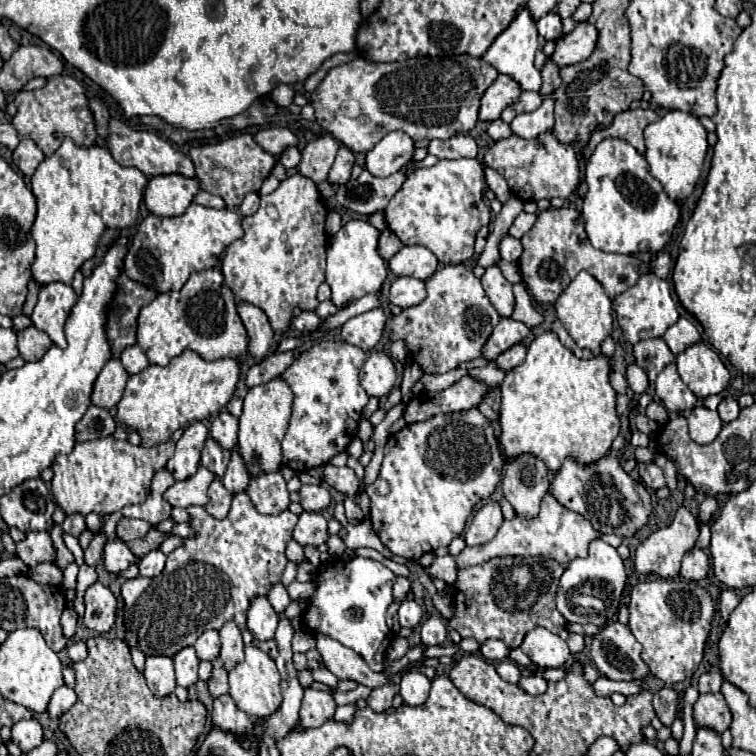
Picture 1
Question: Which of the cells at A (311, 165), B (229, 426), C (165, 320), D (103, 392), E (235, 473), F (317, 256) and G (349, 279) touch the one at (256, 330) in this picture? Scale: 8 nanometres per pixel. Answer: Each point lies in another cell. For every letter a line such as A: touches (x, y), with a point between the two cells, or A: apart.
A: apart
B: apart
C: touches (243, 327)
D: apart
E: apart
F: touches (263, 313)
G: apart

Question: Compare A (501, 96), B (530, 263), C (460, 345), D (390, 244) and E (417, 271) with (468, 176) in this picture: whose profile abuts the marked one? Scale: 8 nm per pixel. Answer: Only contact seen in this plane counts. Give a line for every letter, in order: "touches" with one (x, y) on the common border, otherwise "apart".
A: apart
B: apart
C: touches (451, 264)
D: touches (396, 235)
E: touches (428, 248)

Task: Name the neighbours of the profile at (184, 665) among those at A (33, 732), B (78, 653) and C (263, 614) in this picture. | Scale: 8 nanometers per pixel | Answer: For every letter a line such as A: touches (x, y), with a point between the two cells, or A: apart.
A: apart
B: apart
C: apart

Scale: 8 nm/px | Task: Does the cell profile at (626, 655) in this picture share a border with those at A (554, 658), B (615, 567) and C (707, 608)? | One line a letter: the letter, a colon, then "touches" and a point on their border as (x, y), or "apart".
A: apart
B: touches (608, 623)
C: touches (641, 648)

